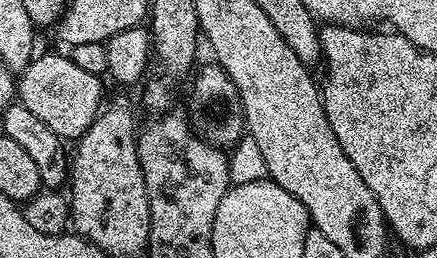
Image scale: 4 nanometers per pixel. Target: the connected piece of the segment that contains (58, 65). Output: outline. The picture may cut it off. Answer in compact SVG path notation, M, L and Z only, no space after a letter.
M65 52L42 53L31 59L21 70L16 81L16 97L21 105L28 107L32 115L44 119L52 131L63 139L79 139L104 108L102 80L99 74L84 71Z

